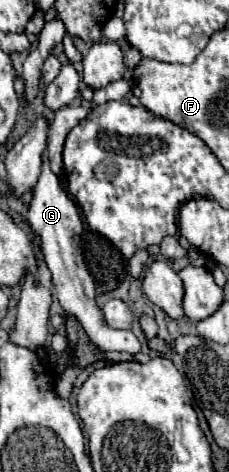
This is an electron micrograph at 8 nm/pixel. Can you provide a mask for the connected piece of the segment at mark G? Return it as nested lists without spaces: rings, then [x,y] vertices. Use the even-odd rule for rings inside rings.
[[[44,157],[42,161],[42,173],[40,181],[36,185],[36,191],[32,193],[32,201],[26,213],[28,227],[32,235],[38,239],[38,249],[44,255],[44,261],[52,273],[52,283],[56,289],[56,297],[62,305],[62,309],[68,315],[74,315],[80,325],[84,327],[90,341],[102,349],[102,351],[126,351],[130,355],[136,355],[140,351],[140,343],[134,337],[132,331],[118,331],[104,325],[102,311],[96,305],[96,287],[86,271],[84,257],[82,257],[82,233],[84,233],[84,221],[80,215],[80,209],[76,201],[60,187],[58,177],[50,169],[50,161]]]

